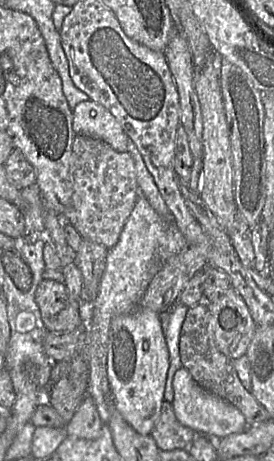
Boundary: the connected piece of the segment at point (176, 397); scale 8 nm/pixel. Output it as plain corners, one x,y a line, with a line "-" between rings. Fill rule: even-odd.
182,367
174,373
172,388
171,404
177,420
197,435
224,438
248,428
243,414
237,407
201,387
185,368

